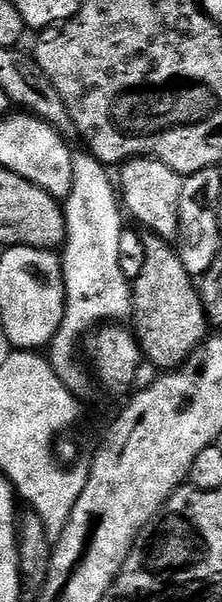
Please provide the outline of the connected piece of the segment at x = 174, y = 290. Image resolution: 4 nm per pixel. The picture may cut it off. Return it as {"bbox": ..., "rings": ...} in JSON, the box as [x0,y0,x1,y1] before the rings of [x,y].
{"bbox":[132,233,206,373],"rings":[[[151,233],[145,236],[145,241],[144,269],[140,269],[140,277],[132,283],[132,327],[142,345],[145,358],[162,367],[158,369],[169,373],[185,367],[194,352],[206,342],[206,306],[202,303],[202,293],[195,276],[190,275],[188,269],[184,269],[184,261],[177,250],[167,240]]]}

